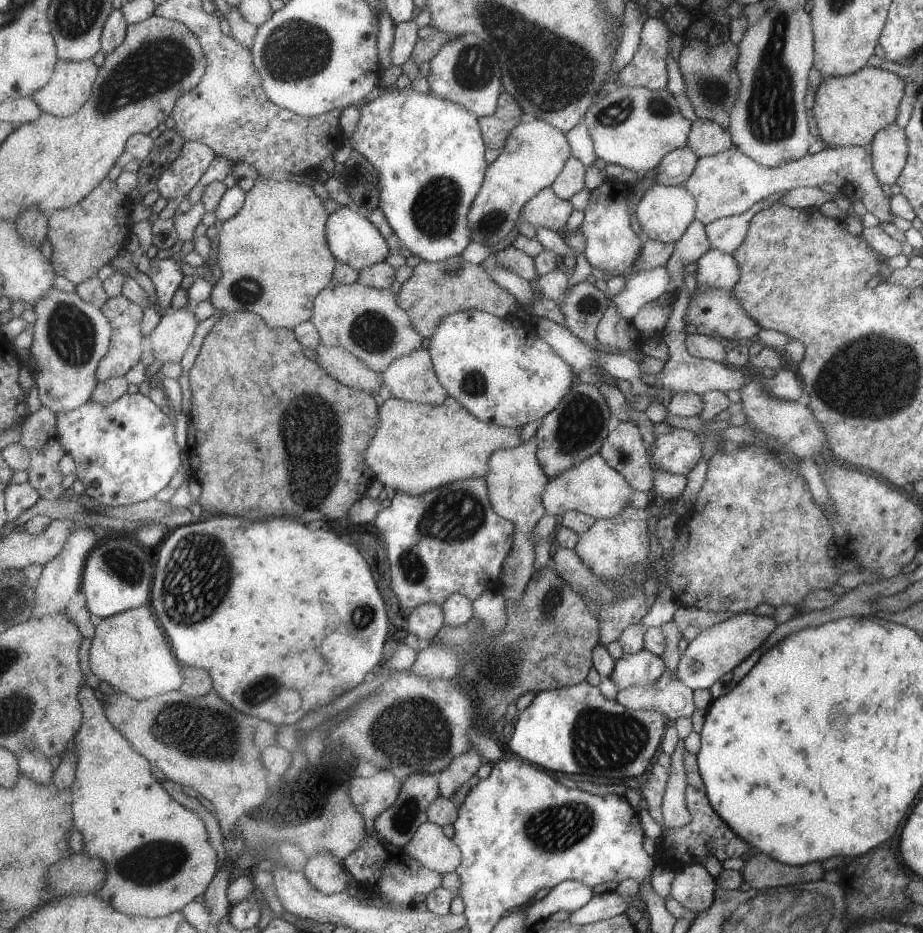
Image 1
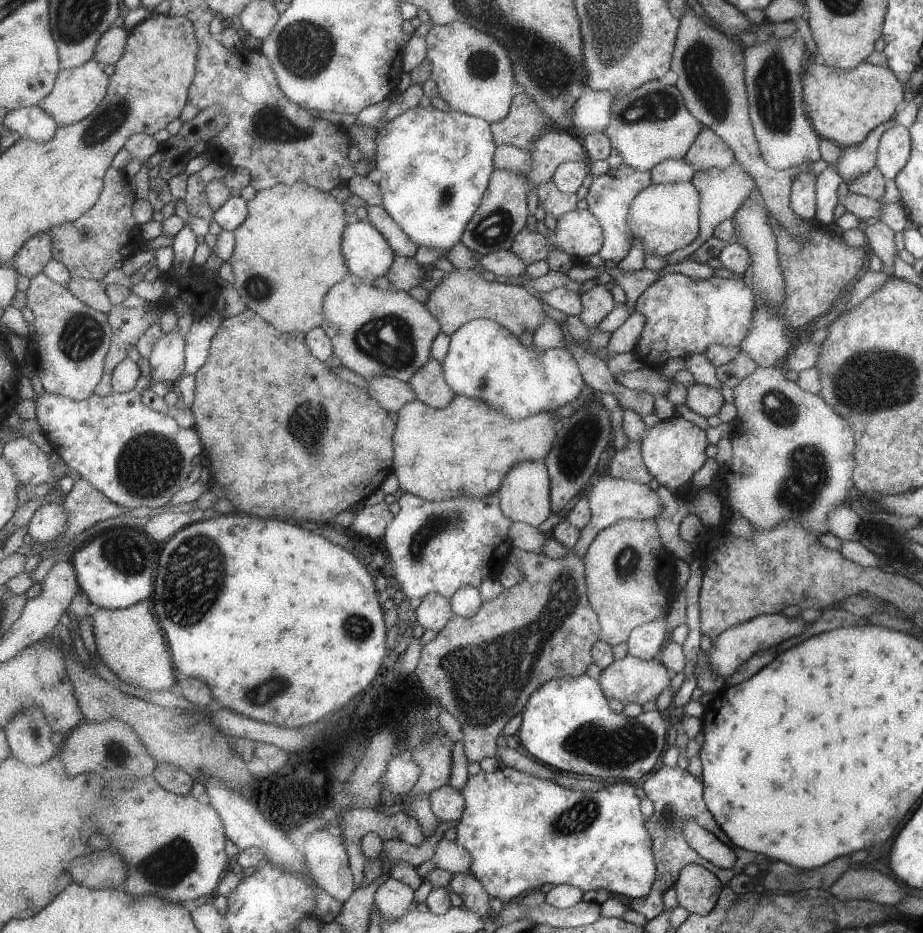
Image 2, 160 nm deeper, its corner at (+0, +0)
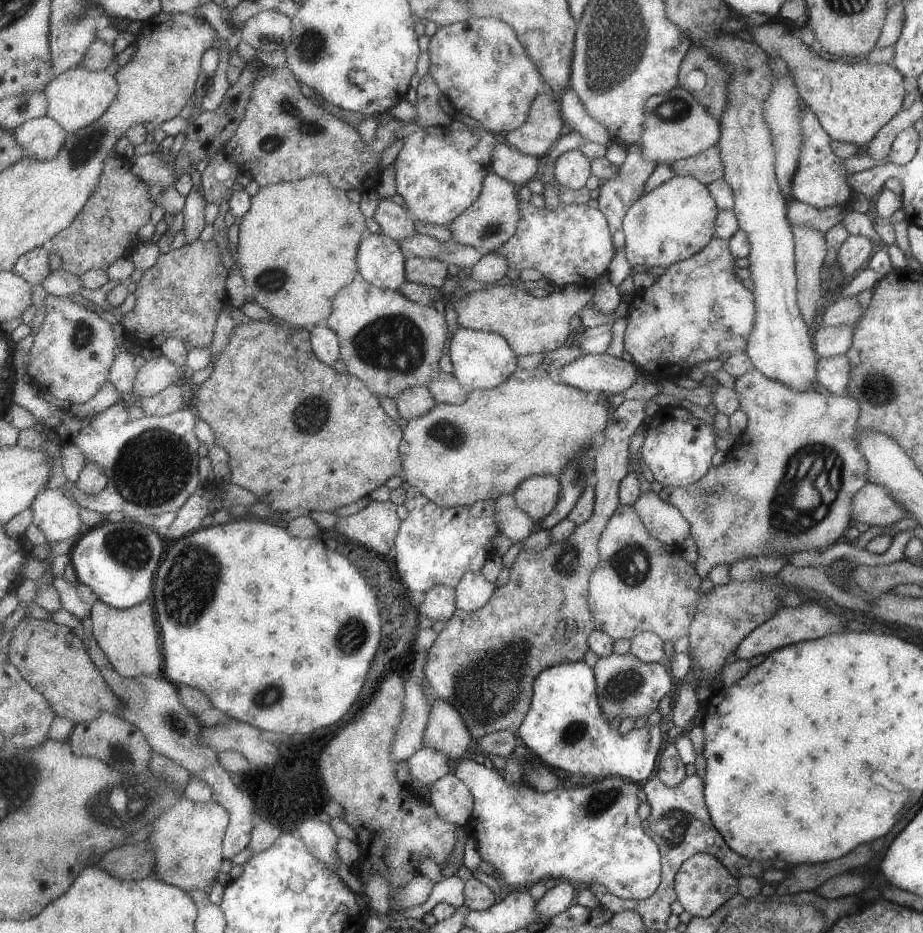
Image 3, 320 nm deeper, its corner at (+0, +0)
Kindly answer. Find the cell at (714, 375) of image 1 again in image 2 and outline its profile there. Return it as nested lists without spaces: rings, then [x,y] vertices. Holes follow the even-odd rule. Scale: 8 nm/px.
[[[644,366],[637,371],[621,371],[614,376],[615,382],[628,389],[647,391],[655,398],[665,396],[671,381],[661,376],[660,370]]]

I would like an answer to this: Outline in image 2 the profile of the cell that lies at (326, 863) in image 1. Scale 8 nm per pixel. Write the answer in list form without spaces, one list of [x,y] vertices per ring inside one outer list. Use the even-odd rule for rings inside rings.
[[[321,829],[309,833],[303,844],[306,869],[323,890],[345,902],[355,892],[349,854],[341,832]]]

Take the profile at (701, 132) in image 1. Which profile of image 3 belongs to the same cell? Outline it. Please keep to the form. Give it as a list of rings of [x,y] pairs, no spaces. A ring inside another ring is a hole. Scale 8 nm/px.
[[[716,147],[686,159],[679,159],[669,166],[674,175],[689,175],[704,185],[715,179],[721,179],[723,174],[720,154]]]

